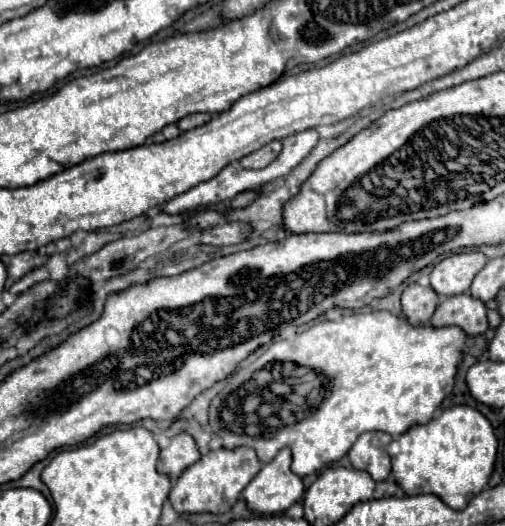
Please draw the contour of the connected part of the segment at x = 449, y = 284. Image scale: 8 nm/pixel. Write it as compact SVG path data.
M480 251L456 253L434 265L430 273L430 285L440 297L460 295L468 291L472 277L486 265L486 257Z

